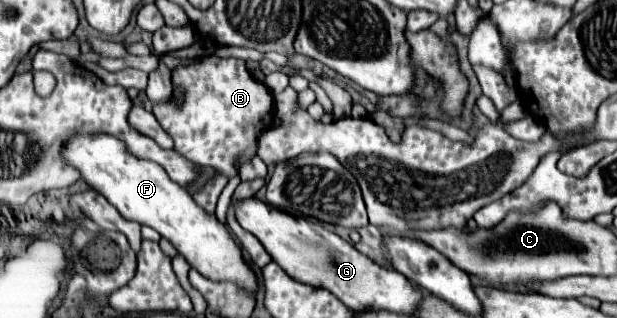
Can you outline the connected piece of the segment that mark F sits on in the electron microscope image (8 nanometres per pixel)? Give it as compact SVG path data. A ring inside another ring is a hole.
M103 133L73 135L61 149L61 157L81 173L81 179L89 187L101 191L125 219L149 225L159 231L161 237L169 239L201 275L215 281L233 281L241 287L249 287L253 293L257 291L257 279L241 259L239 245L227 227L223 227L215 215L195 205L191 195L179 183L173 183L161 165L131 155L121 139Z

